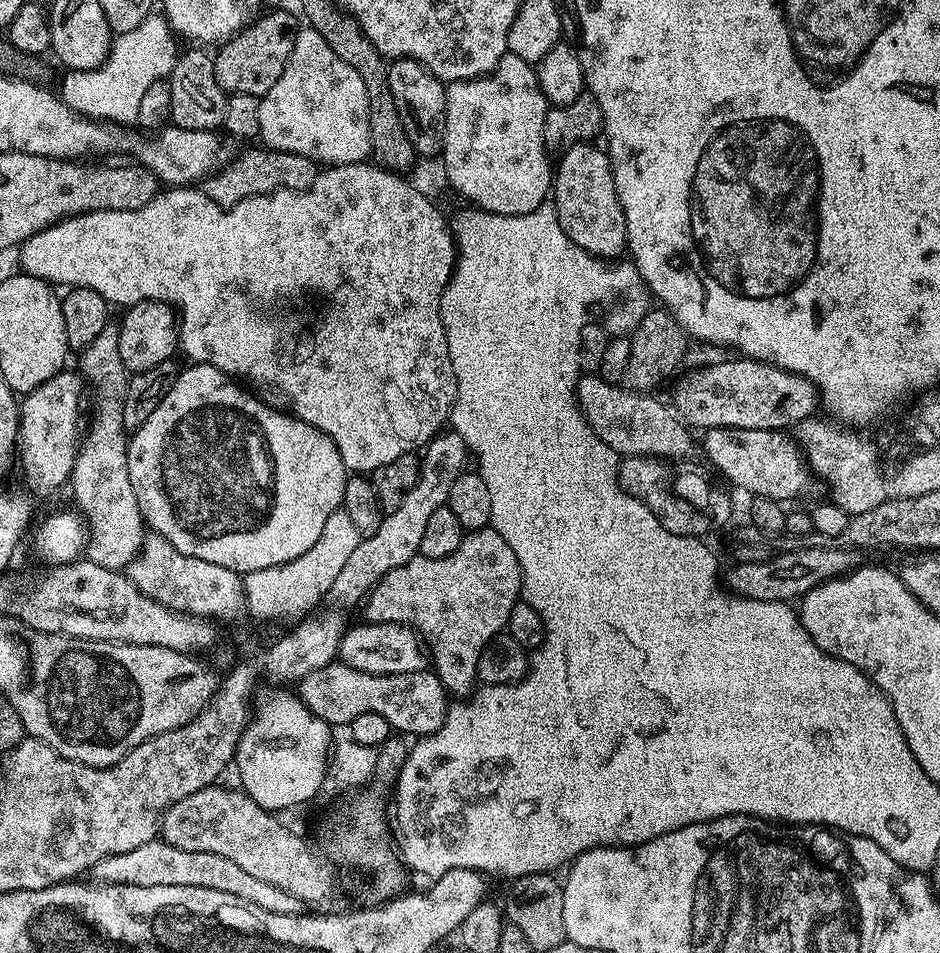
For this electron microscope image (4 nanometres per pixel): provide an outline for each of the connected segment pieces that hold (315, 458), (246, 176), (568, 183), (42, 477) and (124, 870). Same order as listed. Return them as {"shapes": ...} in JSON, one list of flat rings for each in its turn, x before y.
{"shapes":[[[195,362,187,366,189,368,184,368,177,374,173,384,171,381,167,385,162,402,154,406,154,414,150,414,150,418,146,418,146,422,142,422,142,426,131,433,128,441,128,477,140,513,144,515,145,525,155,535,164,538,170,546,174,546,174,550,180,550,190,558,202,558,202,562,214,562,214,566,224,566,226,570,241,574,290,562,317,541,326,518,343,505,344,483,348,481,350,473,342,462,342,454,338,454,338,446,334,446,332,439,322,430,310,426,305,420,299,420,297,416,264,403,255,391,249,390,222,370]],[[256,146,245,147,248,149,245,152,238,153,237,156,235,153,223,167,211,173,203,181,202,190,214,203,221,204,223,208,228,208,246,198,269,196,271,192,279,192,282,188,291,192,300,192,303,188,309,188,314,182,318,171,315,160,306,158,302,154,274,152,264,146,252,147]],[[592,142,575,144,573,148,567,148,559,157,560,165,555,165,554,179,550,189,551,203,556,205,558,222,562,230,582,250,586,250,592,256,601,258,620,258,625,255,628,242,626,230,626,218,622,214,622,206,618,194,614,190,614,174,612,173,612,161,609,160,607,151,603,147,595,148]],[[61,370,58,375,54,378,50,378,46,382,42,382,42,386,38,386,33,390,33,392,27,393,20,400,20,439,18,441,18,468,20,464,20,468,24,471,24,480,29,484,32,488,37,488,38,491,44,492,47,488,60,488,69,483,72,467,74,466,74,458,76,457,76,449,82,439,82,424,80,428,79,420,80,420,80,395,83,394,84,388,86,392,86,384,83,379,75,371,68,372,69,370]],[[162,838,146,842,126,854,118,854,98,862,94,869,95,879,106,884,133,884,134,886,202,886,206,889,222,890,224,893,234,893,244,901,270,910,271,913,295,913,300,906,293,895,286,894,268,882,249,874,228,858,209,851,182,850,170,846]]]}

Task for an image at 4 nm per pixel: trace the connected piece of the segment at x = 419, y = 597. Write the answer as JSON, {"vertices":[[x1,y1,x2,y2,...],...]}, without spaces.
{"vertices":[[491,526,487,528,479,528,476,532,468,532,461,535,458,542,458,550,454,550,450,554,446,554,442,558,430,558,429,556,417,555,410,562,406,562,402,566,398,566,394,570,390,570,390,574,383,576,371,592,366,597,366,603,363,605,363,619,374,624,407,624,411,626,421,637,426,638,432,643,432,652,430,648,430,664,441,683,449,693,464,694,469,691,477,683,476,667,478,666,478,657,483,652,484,647,490,643,495,636,501,635,507,629,510,610,514,608,516,603,521,599,522,589,520,586,520,563,518,562,518,554,514,554,514,550,510,550,506,538,502,538,502,534,495,532]]}

